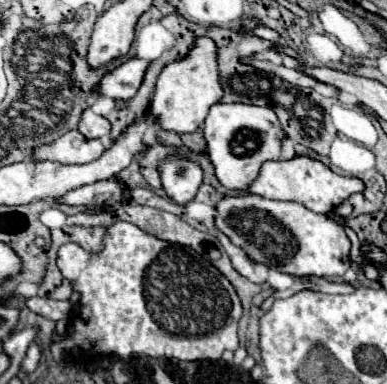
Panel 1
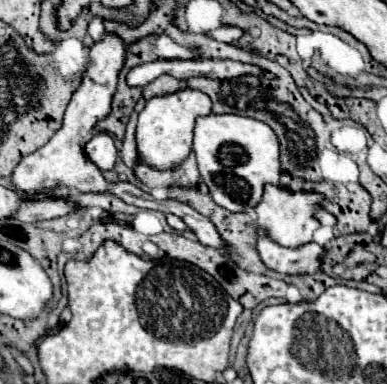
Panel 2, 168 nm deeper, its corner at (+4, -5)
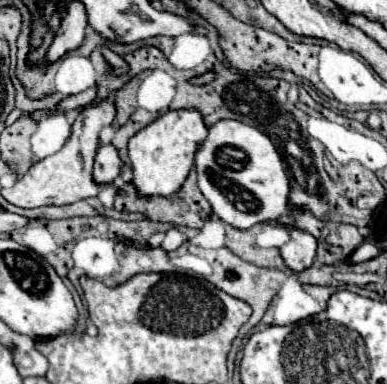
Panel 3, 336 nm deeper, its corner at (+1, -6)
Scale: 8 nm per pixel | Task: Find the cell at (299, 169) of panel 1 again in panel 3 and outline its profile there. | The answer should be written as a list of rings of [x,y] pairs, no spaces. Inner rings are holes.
[[[292,227],[290,235],[292,235],[290,241],[280,247],[282,249],[280,255],[290,271],[300,273],[308,269],[316,259],[316,239],[310,233],[300,231],[296,227]]]

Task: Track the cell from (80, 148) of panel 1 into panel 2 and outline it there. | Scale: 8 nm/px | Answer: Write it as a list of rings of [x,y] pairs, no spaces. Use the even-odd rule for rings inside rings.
[[[105,32],[103,38],[89,48],[87,70],[85,70],[85,74],[81,78],[79,88],[73,92],[73,98],[71,98],[69,106],[67,106],[63,128],[45,146],[41,146],[33,154],[27,154],[17,164],[17,168],[13,170],[13,184],[15,184],[15,188],[19,192],[27,192],[27,194],[33,194],[33,192],[39,192],[39,190],[49,190],[49,188],[53,190],[57,186],[89,190],[89,192],[107,190],[113,196],[125,200],[127,204],[135,204],[139,208],[147,208],[147,210],[173,212],[173,214],[181,216],[185,220],[185,224],[197,234],[201,244],[211,246],[211,248],[219,250],[221,254],[225,254],[225,250],[221,250],[221,234],[217,234],[217,228],[213,226],[213,222],[209,222],[209,218],[201,216],[191,206],[187,206],[183,202],[177,202],[177,200],[169,200],[167,198],[163,202],[157,202],[151,194],[139,190],[137,186],[133,186],[129,182],[109,184],[101,176],[101,170],[97,170],[97,166],[93,166],[93,162],[89,162],[89,156],[85,154],[85,144],[93,136],[93,126],[95,126],[95,114],[91,110],[111,110],[111,98],[113,98],[115,88],[117,88],[119,70],[125,64],[125,56],[127,56],[127,46],[125,46],[125,42],[115,32]]]

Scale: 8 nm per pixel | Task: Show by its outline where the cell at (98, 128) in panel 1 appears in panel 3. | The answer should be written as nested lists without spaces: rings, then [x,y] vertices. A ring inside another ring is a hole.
[[[102,145],[96,153],[96,163],[94,163],[94,181],[100,185],[112,183],[120,175],[122,161],[118,157],[118,151],[114,145]]]

